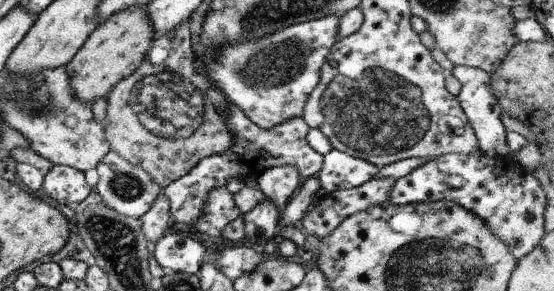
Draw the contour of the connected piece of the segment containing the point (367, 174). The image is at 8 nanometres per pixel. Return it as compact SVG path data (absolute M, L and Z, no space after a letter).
M331 149L322 156L322 166L316 174L322 193L351 189L377 176L378 168L359 157Z

